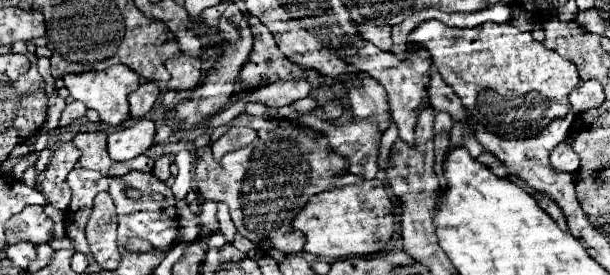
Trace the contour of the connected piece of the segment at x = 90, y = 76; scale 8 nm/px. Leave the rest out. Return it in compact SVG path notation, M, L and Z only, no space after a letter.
M110 66L102 72L82 72L82 74L66 74L64 84L74 100L80 100L86 104L86 108L92 108L100 114L100 120L110 126L120 126L124 120L130 118L128 108L128 94L134 92L140 86L140 76L130 70L128 66Z

